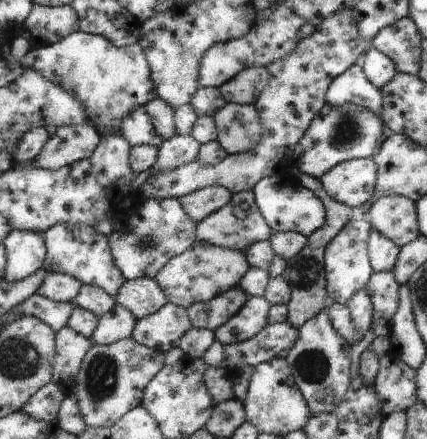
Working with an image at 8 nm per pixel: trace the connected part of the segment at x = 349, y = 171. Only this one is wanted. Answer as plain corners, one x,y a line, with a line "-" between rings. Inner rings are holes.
373,157
351,159
337,165
321,177
324,191
336,202
360,207
375,194
376,164

